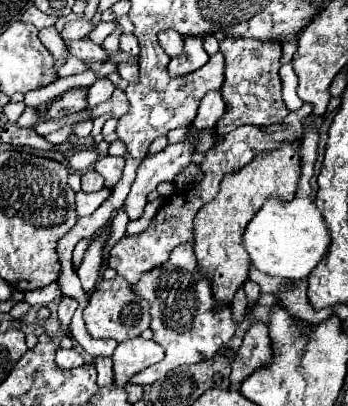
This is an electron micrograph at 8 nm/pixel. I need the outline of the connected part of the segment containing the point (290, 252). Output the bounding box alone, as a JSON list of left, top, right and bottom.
[242,128,330,280]

